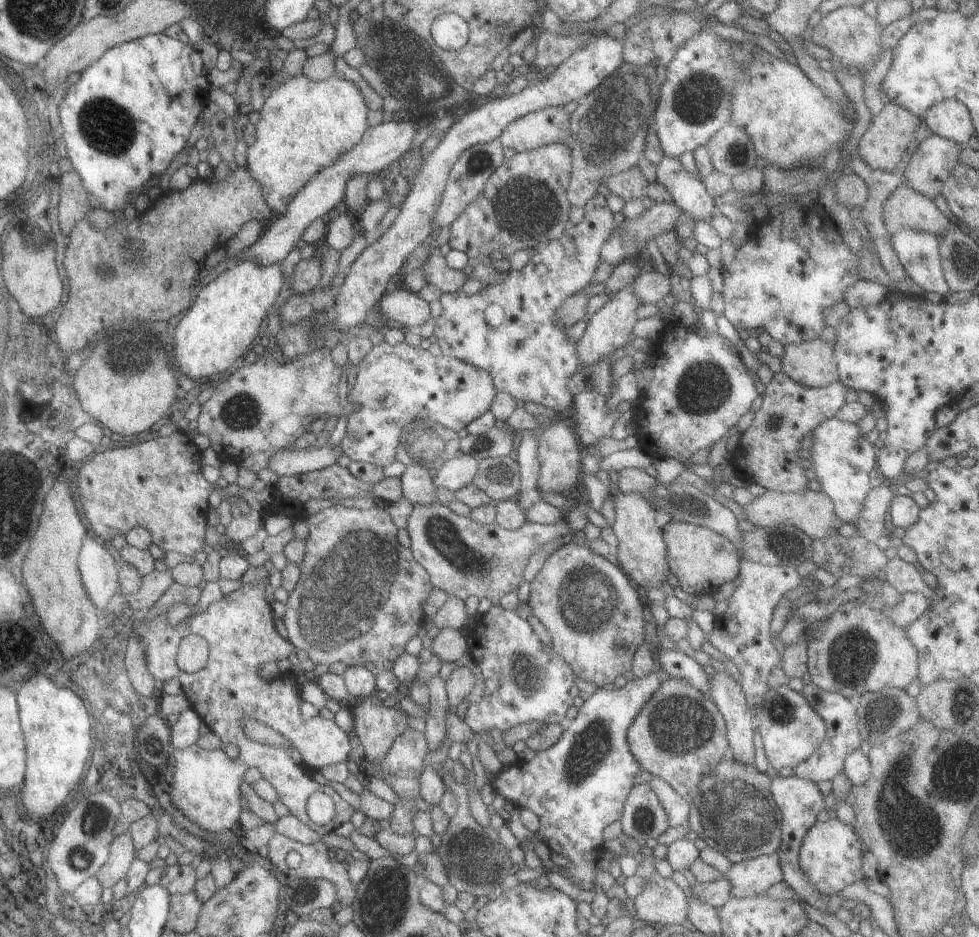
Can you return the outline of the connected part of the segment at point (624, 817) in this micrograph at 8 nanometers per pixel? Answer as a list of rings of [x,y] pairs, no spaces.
[[[645,782],[632,785],[620,813],[622,833],[639,843],[653,843],[669,827],[663,807]]]

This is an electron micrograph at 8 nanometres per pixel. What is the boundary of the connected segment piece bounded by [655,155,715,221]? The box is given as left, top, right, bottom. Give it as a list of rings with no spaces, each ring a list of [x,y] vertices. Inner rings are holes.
[[[663,155],[655,169],[655,181],[666,188],[671,201],[693,220],[709,220],[714,214],[714,198],[707,194],[701,179],[689,174],[678,158]]]

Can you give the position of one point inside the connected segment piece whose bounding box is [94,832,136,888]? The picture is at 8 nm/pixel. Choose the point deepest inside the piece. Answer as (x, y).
(121, 853)

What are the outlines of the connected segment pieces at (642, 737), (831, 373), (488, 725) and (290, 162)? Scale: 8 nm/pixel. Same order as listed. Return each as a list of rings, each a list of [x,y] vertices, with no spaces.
[[[667,677],[641,707],[627,727],[626,743],[640,766],[640,772],[645,770],[653,777],[663,780],[688,803],[697,796],[702,777],[707,776],[713,767],[716,768],[721,758],[727,756],[728,750],[724,718],[713,701],[686,680],[677,677]]]
[[[819,338],[784,345],[780,372],[806,387],[822,387],[839,380],[832,345]]]
[[[491,606],[487,612],[473,618],[467,630],[467,654],[472,658],[472,669],[477,668],[477,672],[481,672],[481,684],[484,684],[484,689],[478,690],[482,695],[481,698],[468,705],[462,720],[473,733],[488,737],[488,732],[492,728],[503,732],[526,722],[537,721],[541,724],[566,722],[565,711],[572,705],[569,688],[575,684],[573,682],[575,676],[569,665],[558,654],[541,644],[526,619],[521,619],[514,611]]]
[[[301,74],[282,81],[280,86],[266,96],[260,106],[259,117],[255,122],[255,140],[246,146],[245,166],[249,176],[261,187],[265,204],[280,214],[291,199],[304,187],[304,184],[323,167],[333,164],[363,136],[368,111],[356,84],[345,79],[329,76],[325,80],[312,81]]]

